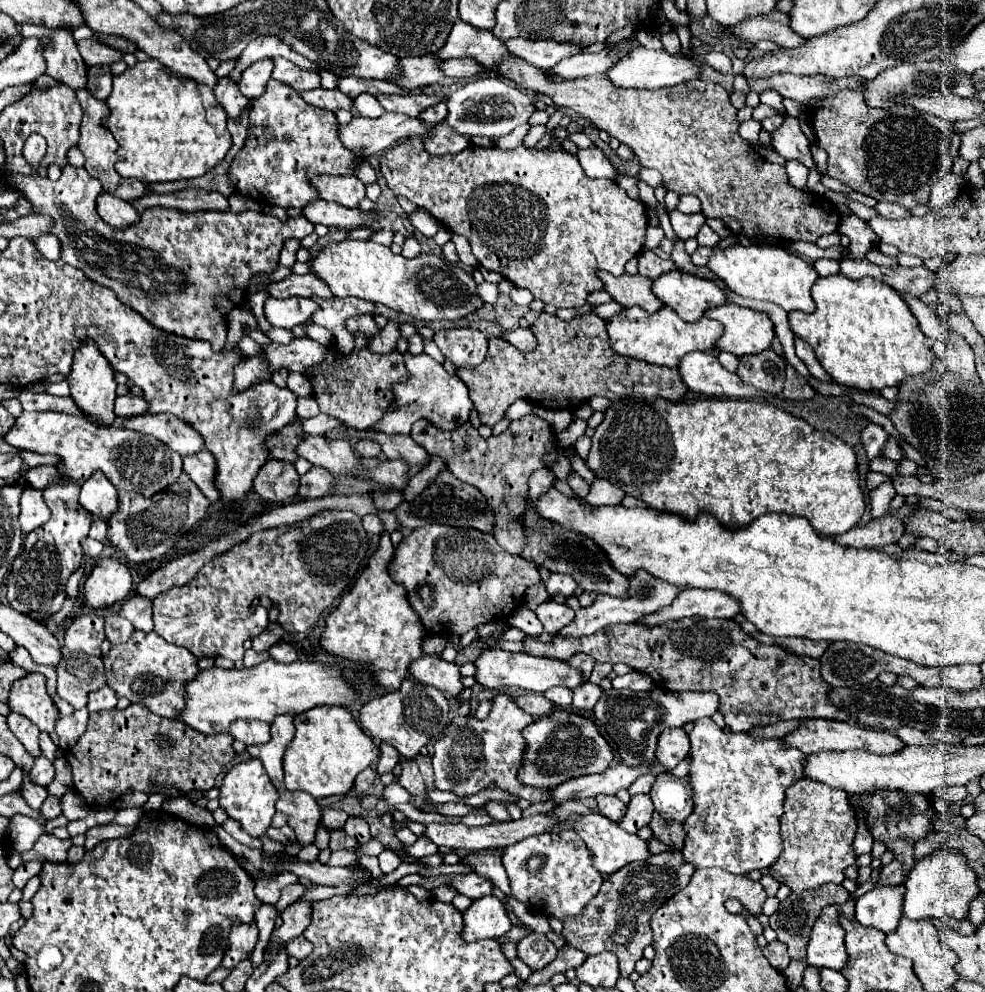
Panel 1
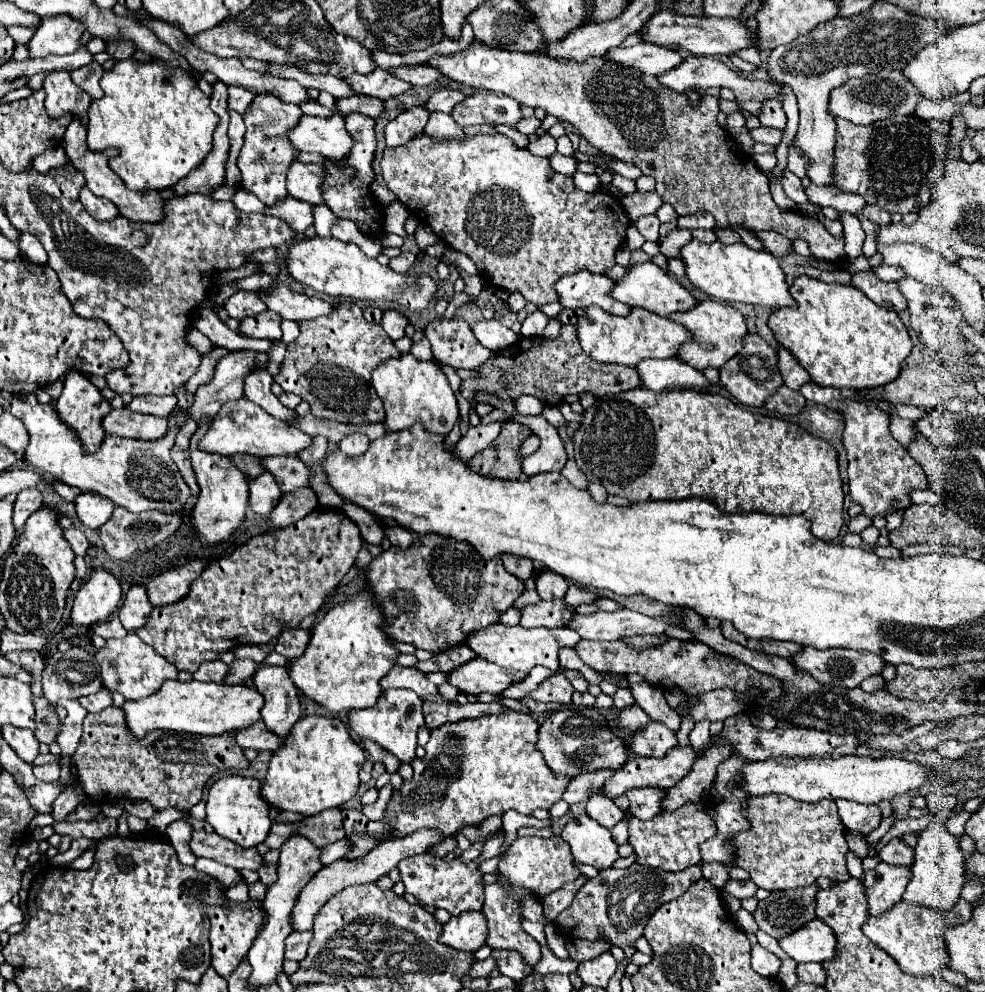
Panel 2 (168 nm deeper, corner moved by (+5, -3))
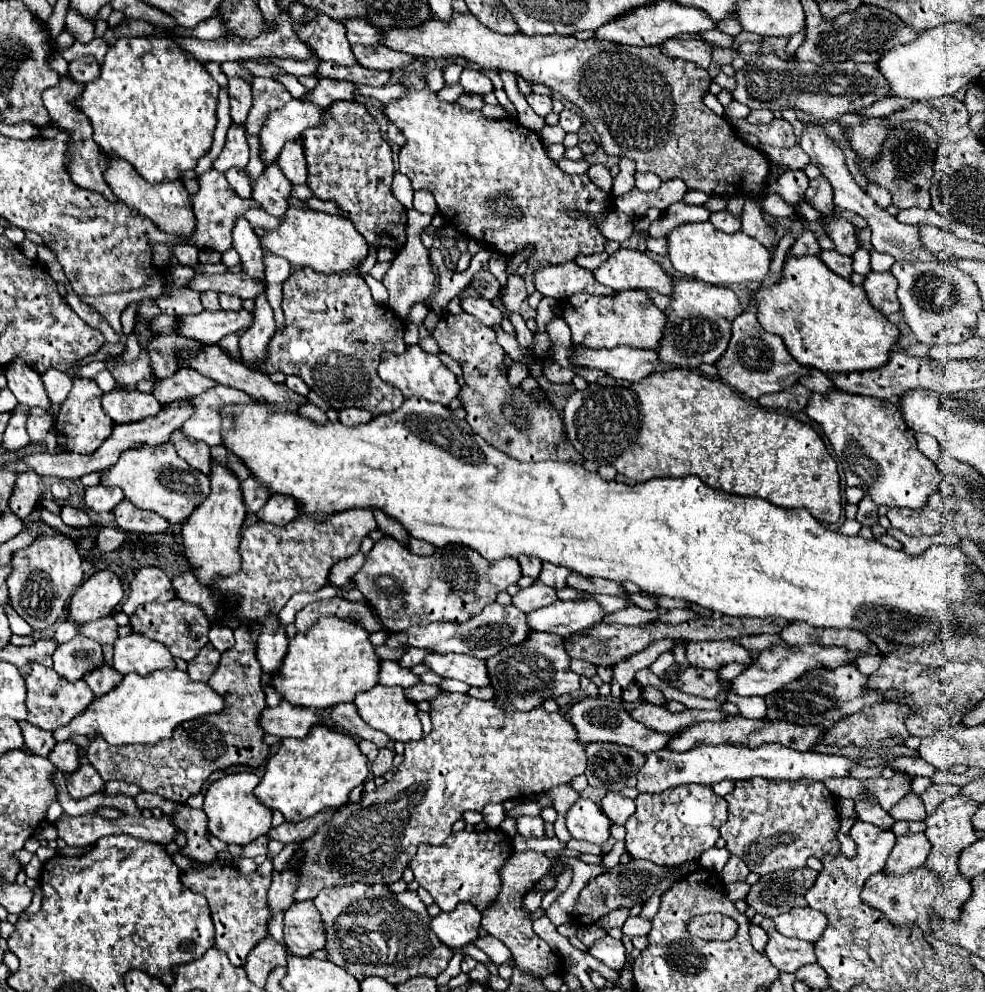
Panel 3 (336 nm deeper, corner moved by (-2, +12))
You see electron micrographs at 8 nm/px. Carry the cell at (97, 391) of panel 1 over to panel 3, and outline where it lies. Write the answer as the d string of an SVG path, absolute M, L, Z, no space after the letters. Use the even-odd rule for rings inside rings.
M73 377L73 389L65 399L65 403L61 403L57 413L57 423L55 423L55 427L67 435L67 443L63 449L83 453L83 455L93 453L111 435L113 421L103 413L101 397L103 397L103 391L97 387L93 379Z

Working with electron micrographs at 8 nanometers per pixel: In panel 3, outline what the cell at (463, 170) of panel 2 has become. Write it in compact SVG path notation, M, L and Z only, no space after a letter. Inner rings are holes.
M413 71L413 73L407 73L407 77L405 77L403 83L409 87L409 95L403 97L403 99L399 99L399 101L385 103L385 115L387 115L389 121L395 123L395 125L403 131L403 135L407 137L407 143L405 143L405 145L401 147L401 151L399 151L399 171L409 177L413 189L425 189L425 191L431 191L431 193L433 193L441 215L449 221L451 227L457 229L459 235L465 235L465 237L469 235L469 237L475 239L477 243L481 243L481 245L485 245L487 249L497 251L497 253L501 253L501 255L505 255L505 257L515 257L515 255L521 253L523 249L531 247L531 255L527 257L527 261L545 261L545 263L551 263L551 265L555 265L555 263L565 263L565 261L575 261L577 255L593 255L593 253L603 253L603 251L605 251L607 239L603 237L603 233L599 231L597 225L599 225L599 221L601 221L607 213L611 213L611 211L615 209L613 193L601 191L587 175L569 175L569 173L561 171L559 165L547 155L547 151L545 151L545 147L543 147L539 135L537 135L535 131L529 131L527 127L523 127L519 121L515 121L515 119L497 119L497 121L493 121L493 119L487 119L481 111L465 111L465 109L461 109L461 107L457 107L457 105L453 105L453 103L443 103L443 101L439 101L439 99L435 97L433 91L427 89L425 77L423 77L421 73L415 73L415 71ZM569 211L579 211L579 213L583 213L583 215L579 215L579 217L569 217L569 215L567 215Z

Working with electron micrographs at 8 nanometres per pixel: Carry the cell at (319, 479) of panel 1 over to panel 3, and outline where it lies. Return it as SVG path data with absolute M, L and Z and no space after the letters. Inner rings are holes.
M271 497L265 507L257 513L257 517L265 523L275 523L275 525L285 525L291 519L295 519L295 515L299 513L299 509L295 509L295 501L291 501L291 497Z

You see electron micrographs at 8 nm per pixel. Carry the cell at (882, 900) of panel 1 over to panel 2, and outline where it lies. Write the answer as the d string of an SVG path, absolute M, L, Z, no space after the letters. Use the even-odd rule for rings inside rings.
M880 862L874 870L864 872L864 886L868 888L868 912L878 914L902 900L902 894L912 878L910 866L892 866Z

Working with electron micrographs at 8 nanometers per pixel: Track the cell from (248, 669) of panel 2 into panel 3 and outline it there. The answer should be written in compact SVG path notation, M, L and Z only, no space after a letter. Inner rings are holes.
M241 625L235 629L235 645L231 649L227 649L225 653L221 653L219 667L213 673L213 677L209 679L211 688L225 697L225 709L221 713L211 715L209 721L207 721L207 717L185 721L183 725L179 725L173 731L173 735L167 741L159 741L155 745L115 747L115 745L107 745L103 741L103 737L99 737L95 733L95 737L87 749L87 759L97 769L97 773L103 777L103 781L117 779L117 781L125 781L125 783L135 783L141 787L141 791L157 793L157 795L171 799L175 803L185 803L191 795L197 795L201 791L203 783L207 781L207 777L213 771L225 769L225 767L237 765L237 763L243 763L249 767L259 767L269 757L269 747L263 743L263 731L259 729L259 715L265 707L265 693L263 693L261 679L263 679L263 671L261 671L261 665L255 657L255 641L251 637L251 631Z

